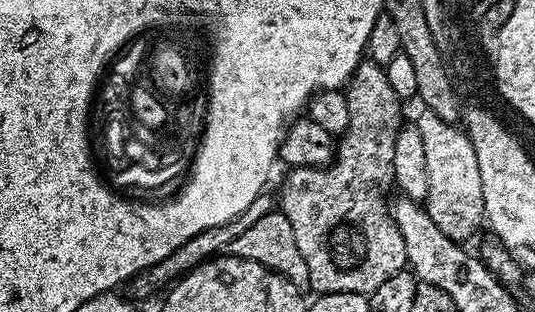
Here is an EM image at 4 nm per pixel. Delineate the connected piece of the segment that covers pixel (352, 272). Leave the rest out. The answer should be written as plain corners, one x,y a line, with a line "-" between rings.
365,59
358,65
347,86
349,122
335,145
335,156
323,169
290,168
281,185
279,211
287,215
291,231
295,231
295,243
307,262
309,289
314,294
363,293
371,294
401,269
406,268
405,244
399,227
393,222
387,208
385,192
394,184
393,160
399,147
402,98
395,95
391,83
387,83
384,68

